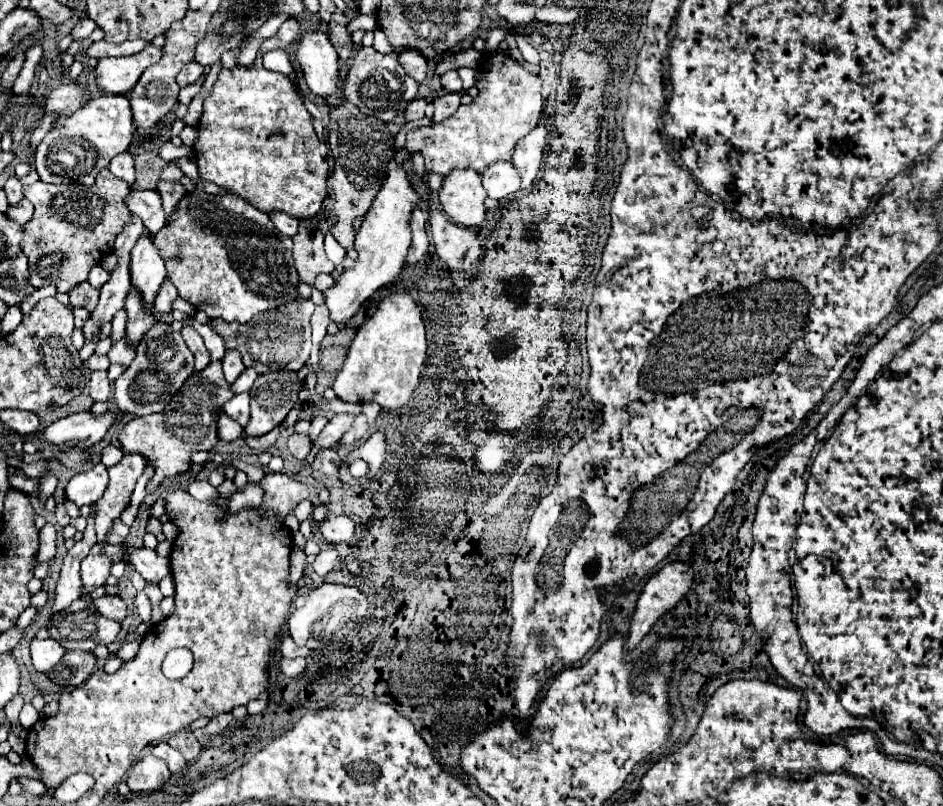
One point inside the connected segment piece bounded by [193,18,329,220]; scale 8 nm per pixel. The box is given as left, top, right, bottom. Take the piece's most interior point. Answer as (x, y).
(256, 138)

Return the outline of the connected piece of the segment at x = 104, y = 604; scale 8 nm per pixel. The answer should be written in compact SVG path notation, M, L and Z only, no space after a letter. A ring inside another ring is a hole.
M101 596L97 600L93 600L93 604L97 606L99 614L109 618L109 620L117 620L117 622L123 622L125 616L127 616L127 604L121 596Z

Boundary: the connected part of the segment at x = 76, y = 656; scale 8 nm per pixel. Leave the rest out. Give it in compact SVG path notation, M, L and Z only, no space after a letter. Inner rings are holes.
M75 650L75 652L67 652L61 658L61 662L47 672L47 676L61 688L69 690L81 686L95 672L95 666L97 666L97 656L93 652Z

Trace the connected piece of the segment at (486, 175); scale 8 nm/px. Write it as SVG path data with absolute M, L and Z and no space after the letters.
M497 162L491 164L483 174L483 188L491 198L505 198L521 188L521 176L519 170L513 166L513 162Z

